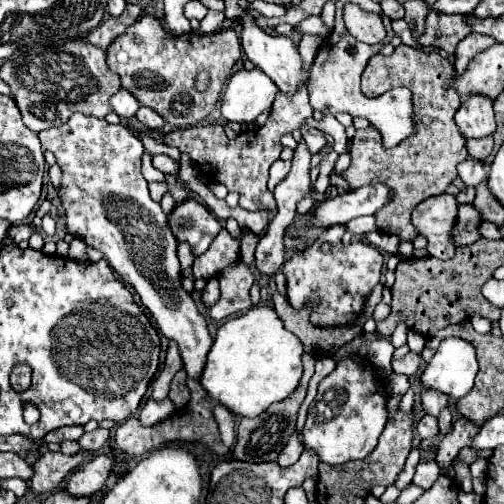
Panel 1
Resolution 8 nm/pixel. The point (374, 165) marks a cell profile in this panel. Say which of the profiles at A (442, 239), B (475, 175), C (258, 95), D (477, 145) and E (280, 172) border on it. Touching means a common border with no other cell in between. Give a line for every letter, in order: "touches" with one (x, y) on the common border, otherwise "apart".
A: touches (416, 205)
B: touches (458, 164)
C: apart
D: touches (466, 148)
E: apart

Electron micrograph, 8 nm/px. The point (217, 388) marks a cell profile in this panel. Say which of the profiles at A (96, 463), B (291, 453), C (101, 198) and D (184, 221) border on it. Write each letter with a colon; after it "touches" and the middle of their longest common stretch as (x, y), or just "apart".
A: apart
B: apart
C: touches (206, 360)
D: apart

